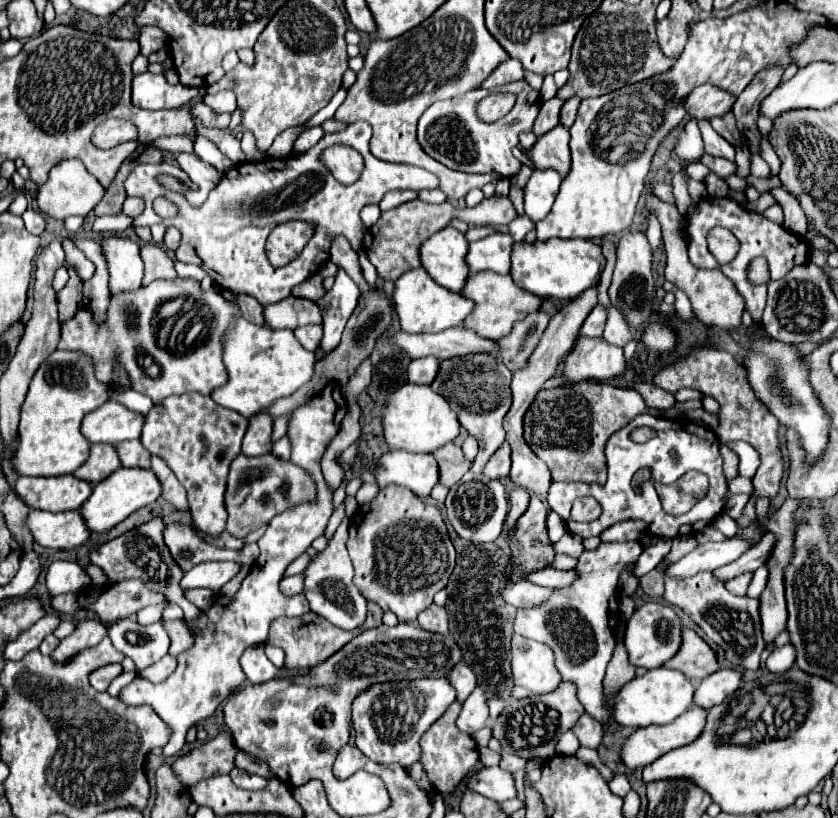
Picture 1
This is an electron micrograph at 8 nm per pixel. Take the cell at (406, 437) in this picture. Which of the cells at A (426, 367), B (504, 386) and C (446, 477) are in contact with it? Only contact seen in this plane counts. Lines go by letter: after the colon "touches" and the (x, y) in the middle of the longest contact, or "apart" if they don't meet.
A: touches (419, 384)
B: touches (449, 405)
C: touches (443, 446)

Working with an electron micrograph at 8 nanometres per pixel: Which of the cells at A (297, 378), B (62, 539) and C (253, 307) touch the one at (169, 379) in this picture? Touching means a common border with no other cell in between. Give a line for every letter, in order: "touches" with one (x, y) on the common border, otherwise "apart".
A: touches (221, 355)
B: apart
C: touches (237, 309)

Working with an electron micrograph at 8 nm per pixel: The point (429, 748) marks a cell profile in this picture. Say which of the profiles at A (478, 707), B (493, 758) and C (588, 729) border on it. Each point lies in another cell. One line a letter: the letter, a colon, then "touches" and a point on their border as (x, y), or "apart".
A: touches (457, 726)
B: touches (478, 754)
C: apart

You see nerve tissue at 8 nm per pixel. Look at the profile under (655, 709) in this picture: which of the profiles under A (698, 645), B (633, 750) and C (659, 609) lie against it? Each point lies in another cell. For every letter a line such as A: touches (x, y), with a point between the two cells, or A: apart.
A: touches (680, 672)
B: touches (663, 724)
C: touches (655, 668)

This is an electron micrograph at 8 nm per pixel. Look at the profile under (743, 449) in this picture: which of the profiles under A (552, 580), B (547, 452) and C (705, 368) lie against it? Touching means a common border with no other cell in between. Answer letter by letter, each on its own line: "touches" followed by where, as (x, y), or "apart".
A: apart
B: apart
C: touches (752, 448)

